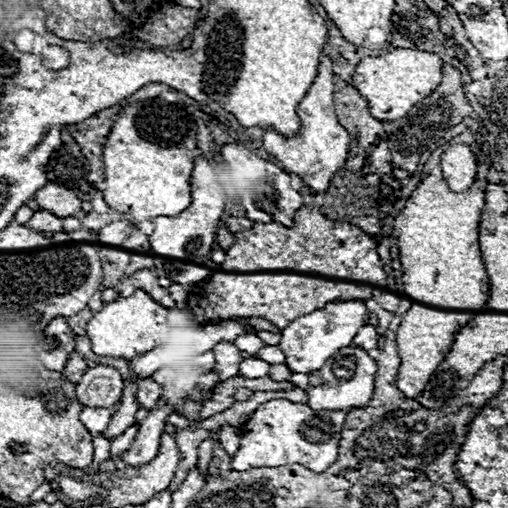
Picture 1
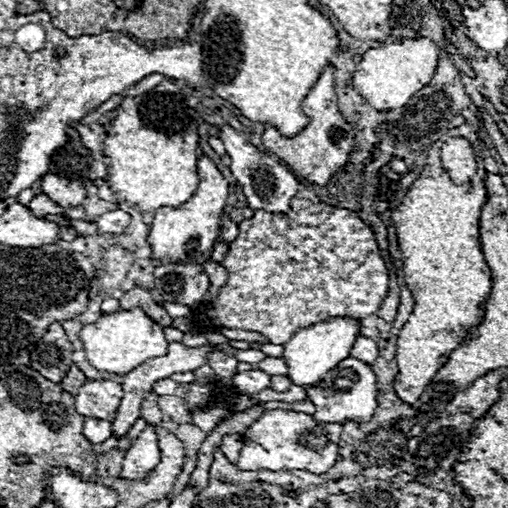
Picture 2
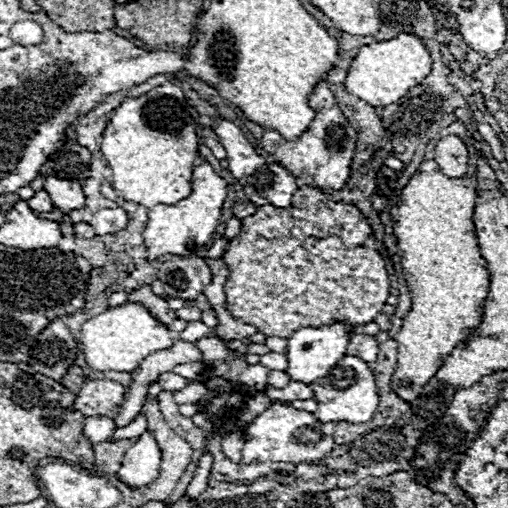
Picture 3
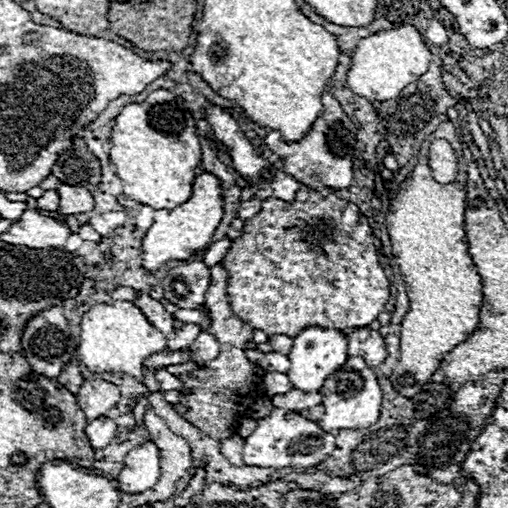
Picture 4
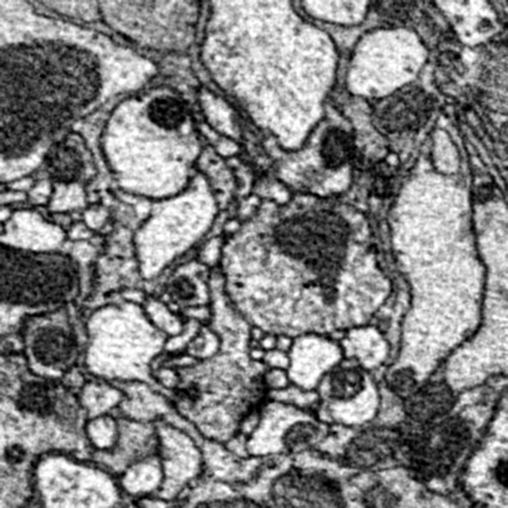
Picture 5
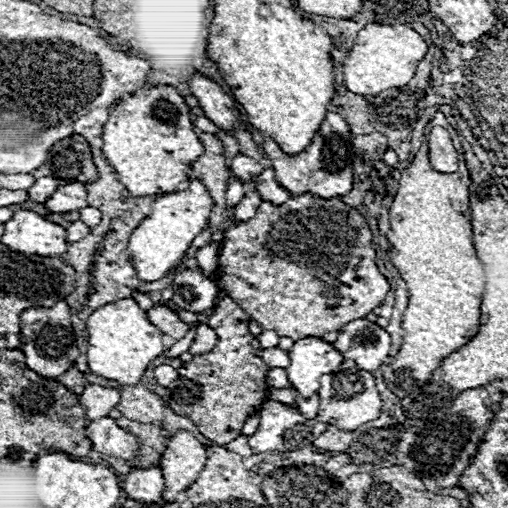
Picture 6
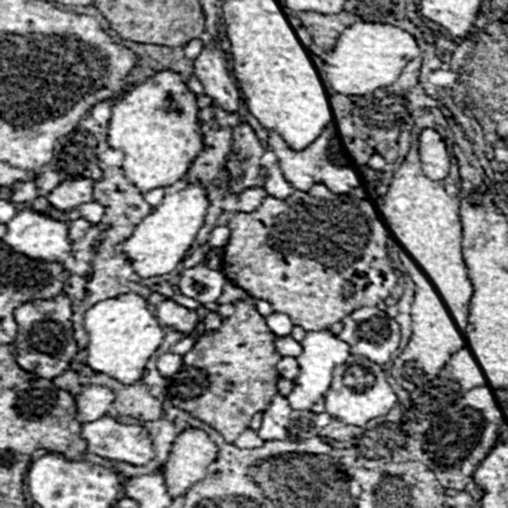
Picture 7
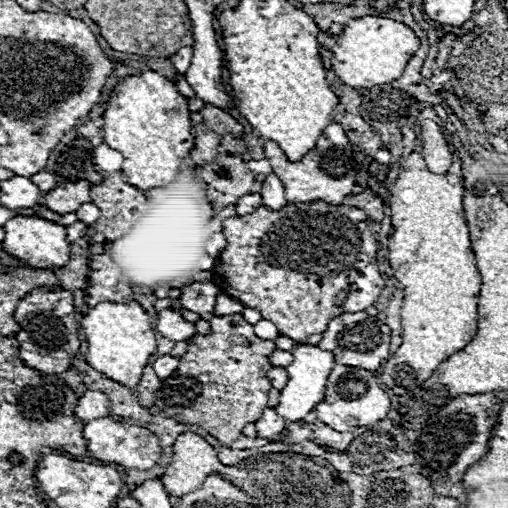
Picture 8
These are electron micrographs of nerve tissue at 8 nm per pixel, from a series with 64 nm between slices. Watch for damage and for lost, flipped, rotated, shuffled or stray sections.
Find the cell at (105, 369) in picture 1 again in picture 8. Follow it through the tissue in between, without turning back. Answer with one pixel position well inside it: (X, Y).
(95, 405)

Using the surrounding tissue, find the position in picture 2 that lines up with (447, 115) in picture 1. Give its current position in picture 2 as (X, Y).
(450, 107)

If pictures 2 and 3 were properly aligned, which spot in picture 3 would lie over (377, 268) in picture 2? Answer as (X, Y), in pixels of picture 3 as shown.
(378, 266)

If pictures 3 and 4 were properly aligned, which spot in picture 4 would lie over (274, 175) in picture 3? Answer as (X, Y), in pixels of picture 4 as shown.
(278, 172)

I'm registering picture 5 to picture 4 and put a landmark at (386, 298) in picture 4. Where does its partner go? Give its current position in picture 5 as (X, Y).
(386, 299)

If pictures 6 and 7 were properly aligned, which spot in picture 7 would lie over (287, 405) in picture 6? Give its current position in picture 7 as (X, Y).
(296, 397)

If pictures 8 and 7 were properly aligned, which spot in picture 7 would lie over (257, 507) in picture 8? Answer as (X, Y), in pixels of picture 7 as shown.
(262, 502)

